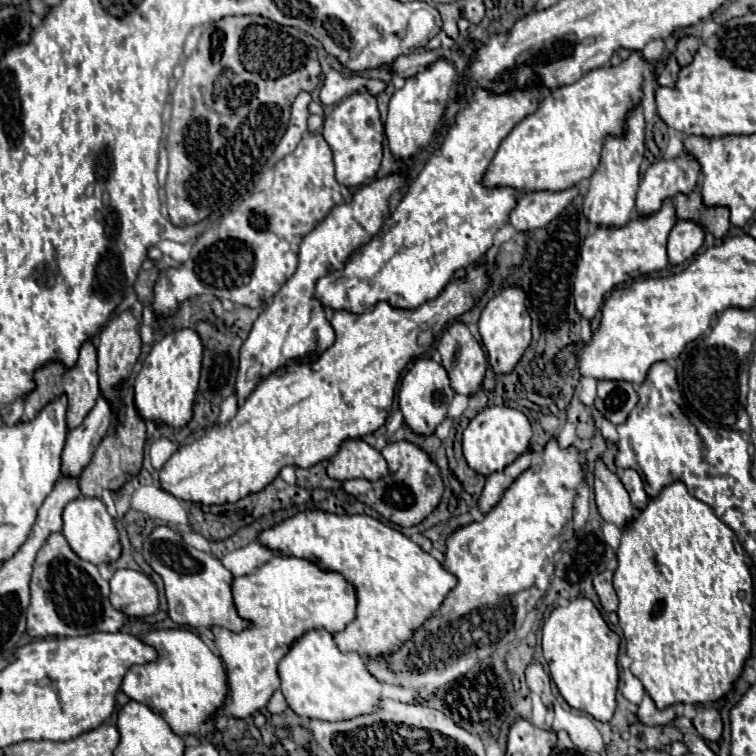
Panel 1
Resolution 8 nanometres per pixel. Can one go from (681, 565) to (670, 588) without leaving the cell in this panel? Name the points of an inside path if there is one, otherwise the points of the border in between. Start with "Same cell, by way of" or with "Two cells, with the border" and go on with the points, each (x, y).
Same cell, by way of (681, 573)

